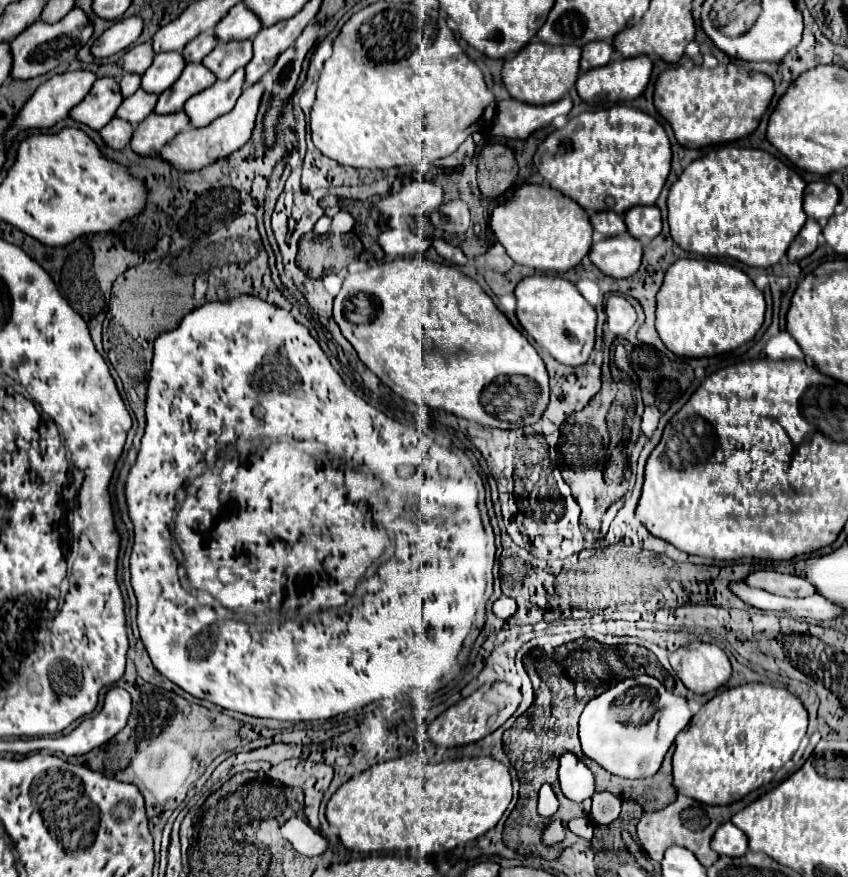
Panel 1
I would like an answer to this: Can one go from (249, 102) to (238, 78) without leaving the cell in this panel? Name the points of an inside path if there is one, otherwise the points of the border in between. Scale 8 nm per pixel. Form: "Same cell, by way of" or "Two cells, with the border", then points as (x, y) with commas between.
Two cells, with the border (190, 125), (197, 128), (207, 126), (207, 124), (216, 120), (219, 116), (233, 110), (246, 85)

